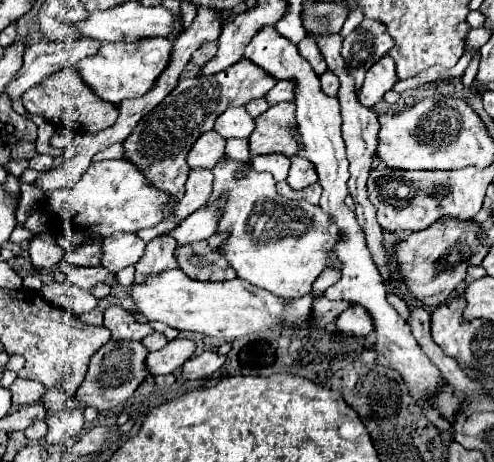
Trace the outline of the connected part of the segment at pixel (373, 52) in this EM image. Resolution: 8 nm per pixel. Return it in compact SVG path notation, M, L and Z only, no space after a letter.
M364 19L360 27L356 29L356 35L358 33L366 33L370 39L346 37L344 47L342 47L346 71L352 75L356 83L356 93L362 87L366 69L370 69L370 65L374 65L382 55L386 55L392 49L392 37L386 33L386 27L378 21Z

